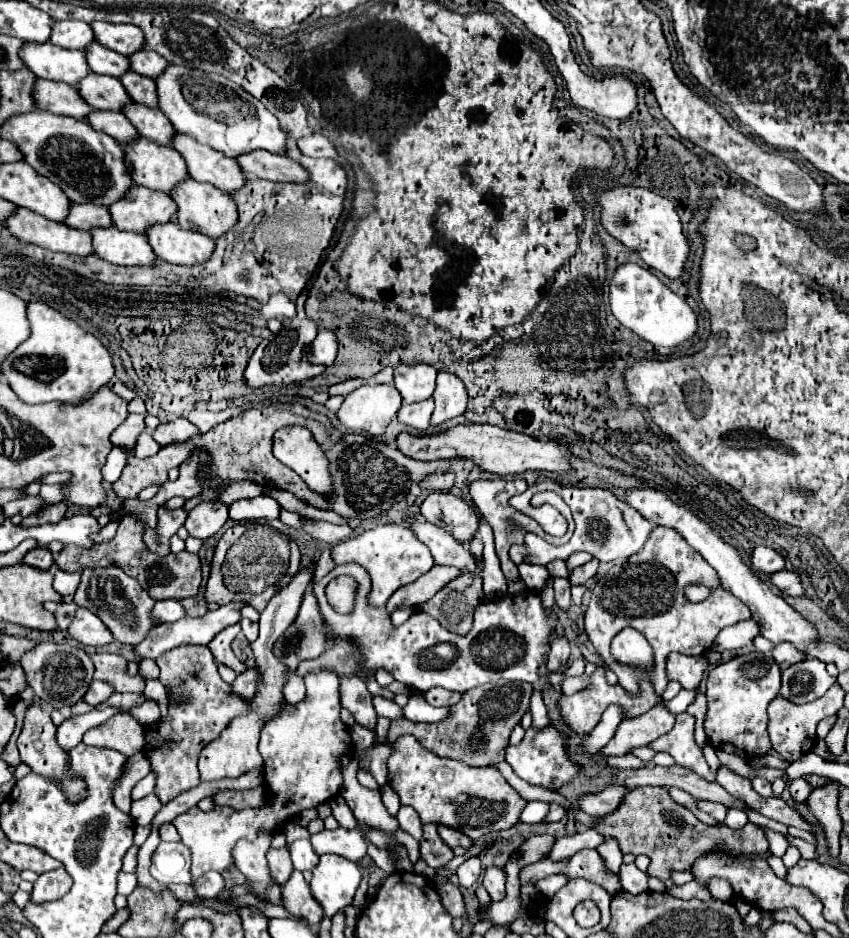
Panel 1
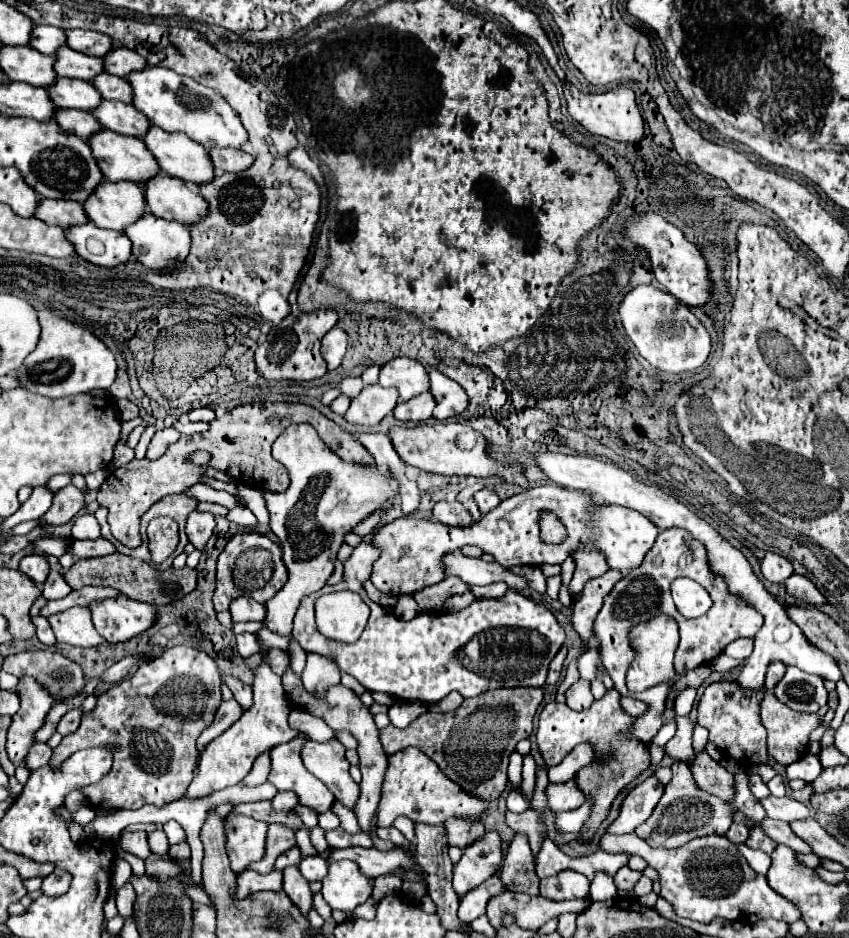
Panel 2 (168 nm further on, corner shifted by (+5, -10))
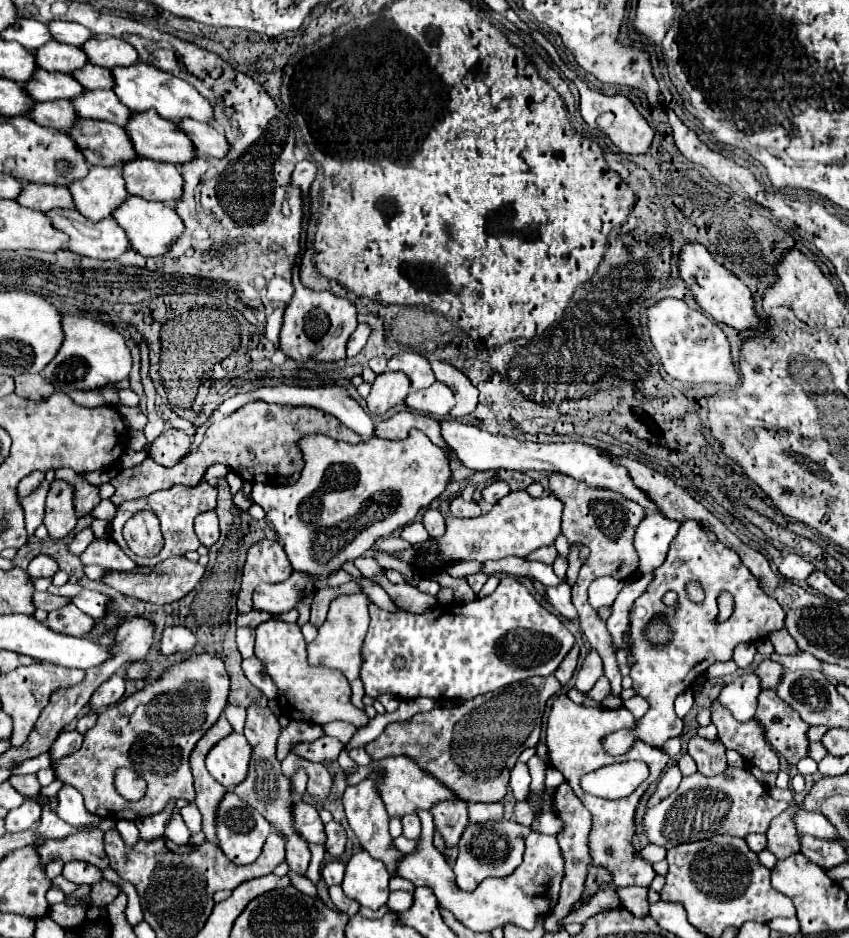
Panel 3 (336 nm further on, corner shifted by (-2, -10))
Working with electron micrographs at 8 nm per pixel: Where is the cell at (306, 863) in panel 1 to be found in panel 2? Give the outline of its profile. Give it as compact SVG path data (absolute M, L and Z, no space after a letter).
M309 856L309 858L301 860L299 870L301 870L301 874L303 874L309 882L315 882L315 880L325 878L325 874L327 874L327 862L325 862L321 856Z

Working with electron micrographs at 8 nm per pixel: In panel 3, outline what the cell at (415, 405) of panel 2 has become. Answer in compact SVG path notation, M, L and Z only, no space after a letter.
M434 382L428 390L410 392L404 404L414 412L444 418L456 404L456 398L454 398L454 392L446 384Z

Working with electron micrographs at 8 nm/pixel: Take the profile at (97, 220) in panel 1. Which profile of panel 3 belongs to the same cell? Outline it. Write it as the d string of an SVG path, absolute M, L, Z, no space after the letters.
M22 184L22 194L20 194L18 202L22 206L38 210L38 212L50 212L54 208L76 210L76 204L74 204L70 190L60 190L58 186L28 186L28 184Z

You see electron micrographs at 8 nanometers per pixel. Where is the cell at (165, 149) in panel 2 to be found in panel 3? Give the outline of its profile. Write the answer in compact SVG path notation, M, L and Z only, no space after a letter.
M154 110L144 114L134 112L126 130L136 146L136 152L148 160L184 166L196 158L196 148L184 130L160 118Z

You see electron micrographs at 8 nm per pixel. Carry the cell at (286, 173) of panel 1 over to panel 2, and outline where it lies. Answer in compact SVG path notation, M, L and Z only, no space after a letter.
M213 148L209 150L209 156L217 172L241 172L253 164L253 156L233 148Z

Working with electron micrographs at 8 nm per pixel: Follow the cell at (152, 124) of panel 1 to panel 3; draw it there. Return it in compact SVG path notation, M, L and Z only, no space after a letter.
M86 90L84 98L76 98L72 104L80 118L106 120L118 126L126 126L132 118L132 110L128 110L112 90Z

